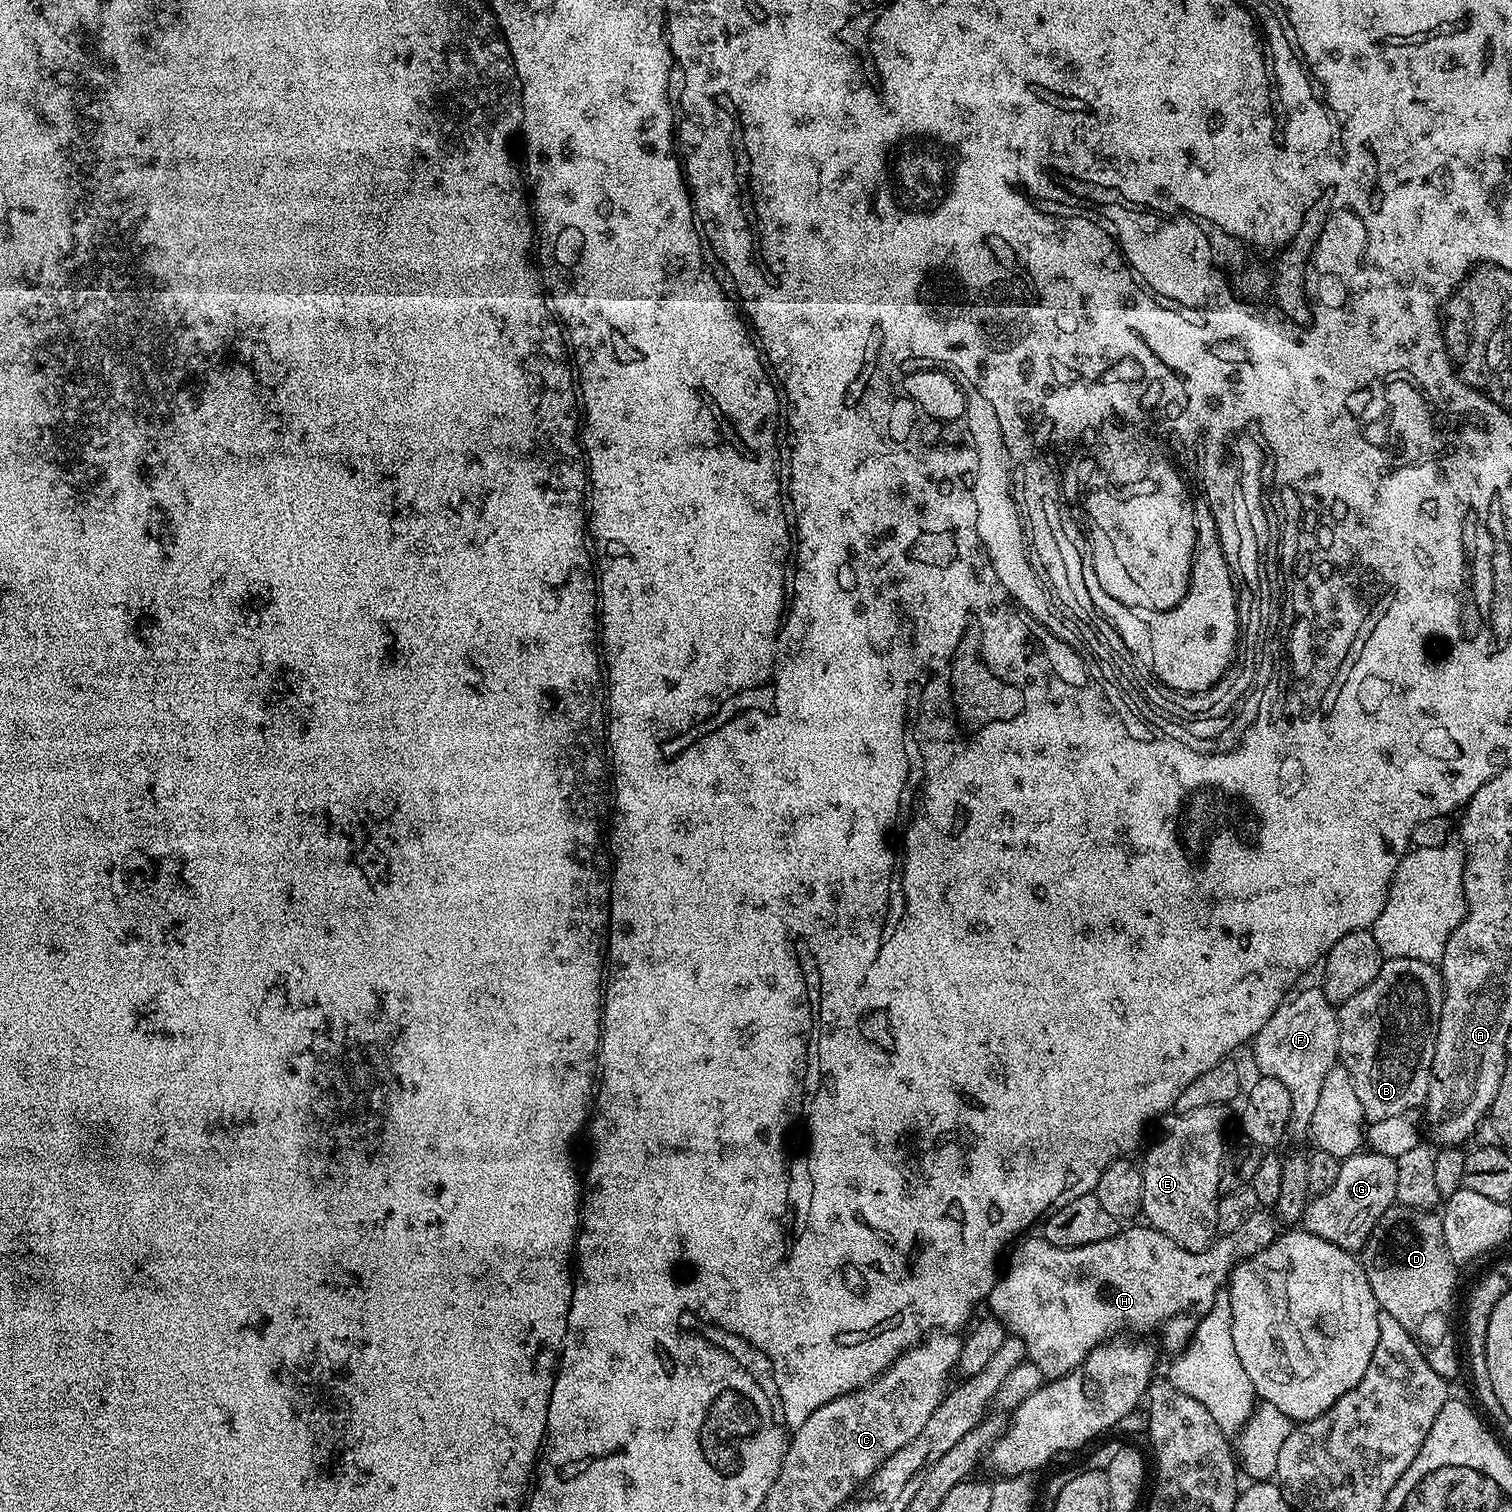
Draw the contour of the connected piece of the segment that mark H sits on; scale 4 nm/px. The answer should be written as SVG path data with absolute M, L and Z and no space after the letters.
M1258 1210L1254 1214L1250 1214L1250 1218L1246 1218L1246 1222L1242 1226L1238 1226L1238 1230L1223 1233L1223 1235L1213 1240L1208 1247L1203 1248L1200 1252L1191 1252L1182 1246L1178 1246L1173 1240L1166 1238L1166 1234L1157 1232L1156 1229L1151 1226L1143 1226L1144 1228L1132 1227L1136 1226L1125 1227L1128 1228L1125 1232L1124 1229L1117 1231L1115 1236L1106 1238L1102 1242L1090 1242L1086 1246L1063 1248L1062 1246L1054 1246L1049 1240L1037 1238L1037 1240L1021 1239L1019 1243L1011 1249L1011 1252L1013 1251L1012 1257L1010 1257L1011 1252L1007 1257L1007 1260L1009 1259L1008 1269L1006 1269L1005 1272L1003 1269L1002 1275L997 1279L996 1285L993 1286L992 1293L989 1294L986 1304L987 1307L992 1307L991 1315L995 1317L995 1319L1003 1322L1005 1329L1023 1342L1027 1359L1038 1366L1038 1370L1045 1378L1065 1376L1066 1373L1073 1372L1098 1345L1107 1344L1113 1338L1119 1337L1121 1334L1157 1332L1157 1334L1160 1335L1161 1342L1164 1343L1166 1351L1172 1352L1171 1354L1183 1352L1185 1346L1189 1340L1191 1340L1194 1330L1199 1326L1200 1319L1212 1309L1217 1296L1221 1295L1222 1289L1227 1285L1228 1277L1232 1274L1232 1269L1235 1268L1241 1260L1247 1260L1249 1256L1258 1254L1264 1248L1270 1247L1274 1241L1276 1241L1278 1235L1278 1221L1275 1215L1268 1210Z

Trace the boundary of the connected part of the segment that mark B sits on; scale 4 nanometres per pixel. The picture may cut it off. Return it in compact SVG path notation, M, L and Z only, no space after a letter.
M1388 958L1381 963L1378 978L1374 978L1370 986L1358 990L1354 998L1339 1005L1338 1060L1354 1078L1354 1091L1362 1101L1365 1121L1394 1118L1394 1114L1419 1109L1427 1100L1436 1049L1436 1026L1440 1022L1443 1001L1444 980L1435 963L1414 958Z

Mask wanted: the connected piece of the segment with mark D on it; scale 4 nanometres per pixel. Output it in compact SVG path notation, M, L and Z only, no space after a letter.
M1388 1208L1386 1214L1378 1218L1375 1230L1362 1249L1362 1263L1377 1304L1383 1311L1398 1318L1398 1322L1402 1322L1402 1330L1416 1339L1416 1343L1424 1349L1424 1357L1426 1362L1430 1362L1430 1370L1434 1370L1434 1374L1449 1382L1455 1381L1455 1376L1460 1372L1460 1360L1462 1364L1461 1353L1460 1356L1456 1353L1456 1336L1452 1333L1452 1299L1456 1296L1458 1265L1446 1250L1440 1216L1435 1211L1422 1208Z

